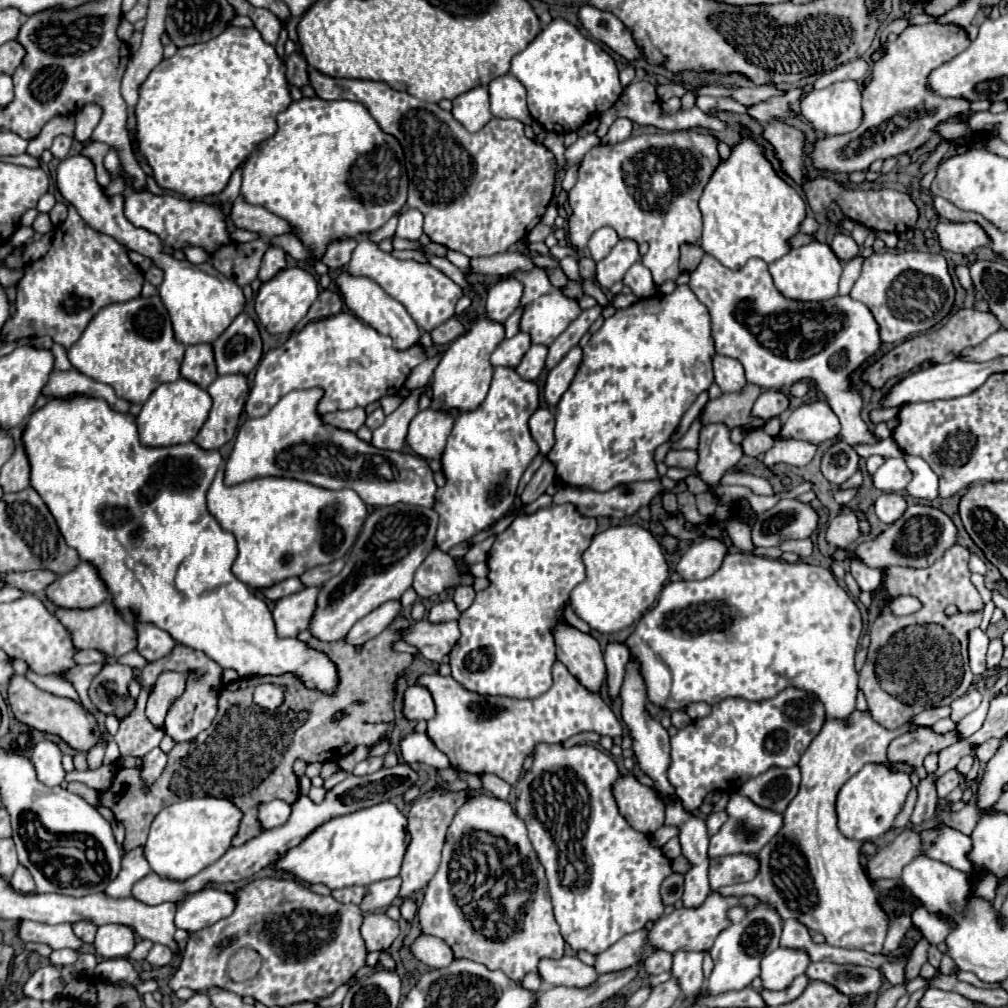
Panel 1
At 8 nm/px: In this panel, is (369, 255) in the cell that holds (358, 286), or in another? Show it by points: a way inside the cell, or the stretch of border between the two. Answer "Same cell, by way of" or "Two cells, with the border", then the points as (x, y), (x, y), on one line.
Two cells, with the border (345, 271), (354, 277), (367, 277), (374, 281), (374, 283), (378, 283), (392, 299), (396, 299), (396, 301), (404, 305), (407, 311)

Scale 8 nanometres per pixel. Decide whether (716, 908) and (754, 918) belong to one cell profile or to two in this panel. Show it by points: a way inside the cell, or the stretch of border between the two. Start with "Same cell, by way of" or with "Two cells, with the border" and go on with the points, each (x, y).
Two cells, with the border (711, 948), (720, 931), (728, 928), (730, 924), (727, 916), (728, 909), (736, 905), (745, 905), (745, 908), (755, 908), (759, 904), (759, 900)

